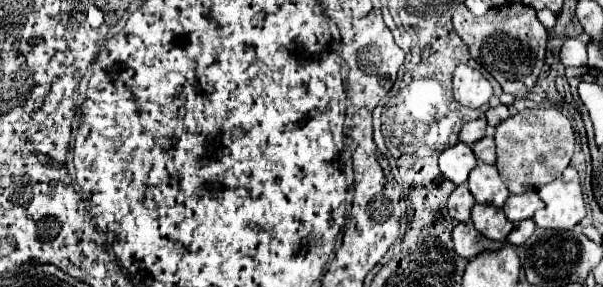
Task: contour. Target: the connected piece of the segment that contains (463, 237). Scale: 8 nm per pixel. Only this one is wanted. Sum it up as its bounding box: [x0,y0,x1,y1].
[453,223,503,259]

